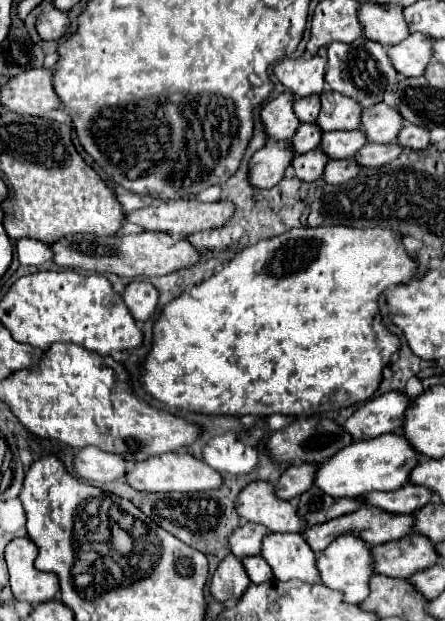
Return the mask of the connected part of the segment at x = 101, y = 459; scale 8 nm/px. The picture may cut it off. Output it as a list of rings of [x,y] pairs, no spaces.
[[[87,446],[73,456],[75,474],[89,482],[113,482],[125,476],[125,460],[117,454],[97,450],[97,446]]]

